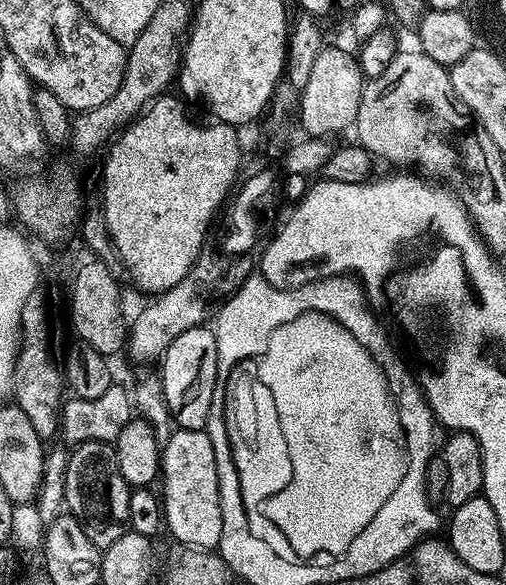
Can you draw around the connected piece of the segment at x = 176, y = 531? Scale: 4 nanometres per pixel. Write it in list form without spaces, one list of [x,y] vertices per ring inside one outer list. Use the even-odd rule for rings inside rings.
[[[172,429],[167,442],[161,446],[161,501],[166,529],[176,543],[195,546],[197,549],[212,550],[218,547],[221,540],[221,504],[219,503],[219,477],[217,460],[213,456],[213,440],[209,440],[206,430]]]

